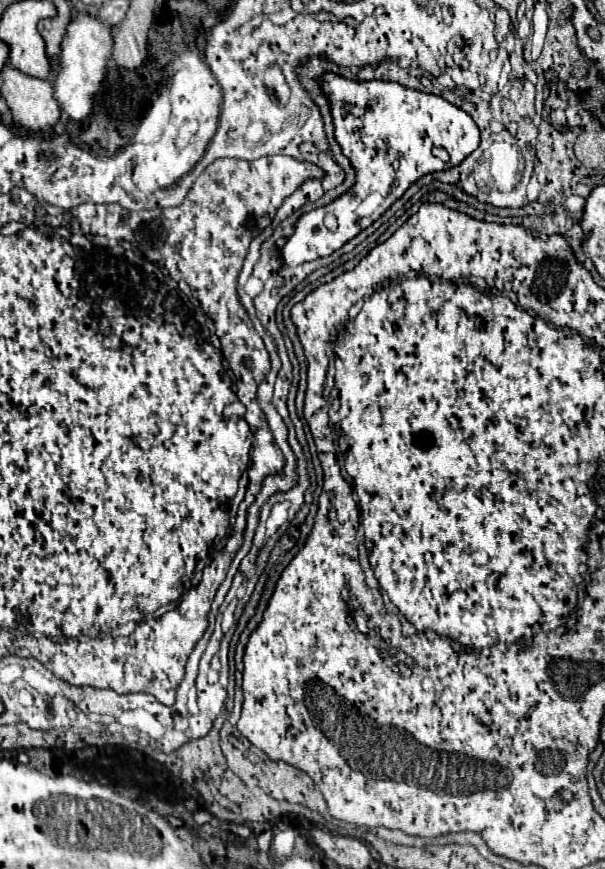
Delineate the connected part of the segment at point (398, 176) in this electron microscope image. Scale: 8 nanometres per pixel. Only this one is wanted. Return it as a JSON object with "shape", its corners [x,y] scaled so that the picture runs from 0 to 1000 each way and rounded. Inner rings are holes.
{"shape":[[[549,83],[532,85],[532,92],[542,99],[539,110],[552,138],[552,159],[588,196],[588,209],[585,216],[545,235],[493,251],[486,269],[463,285],[463,297],[473,306],[545,295],[625,253],[694,203],[757,191],[793,166],[790,145],[780,133],[727,110],[638,92],[585,94]],[[539,246],[555,249],[555,265],[536,260]]]}

